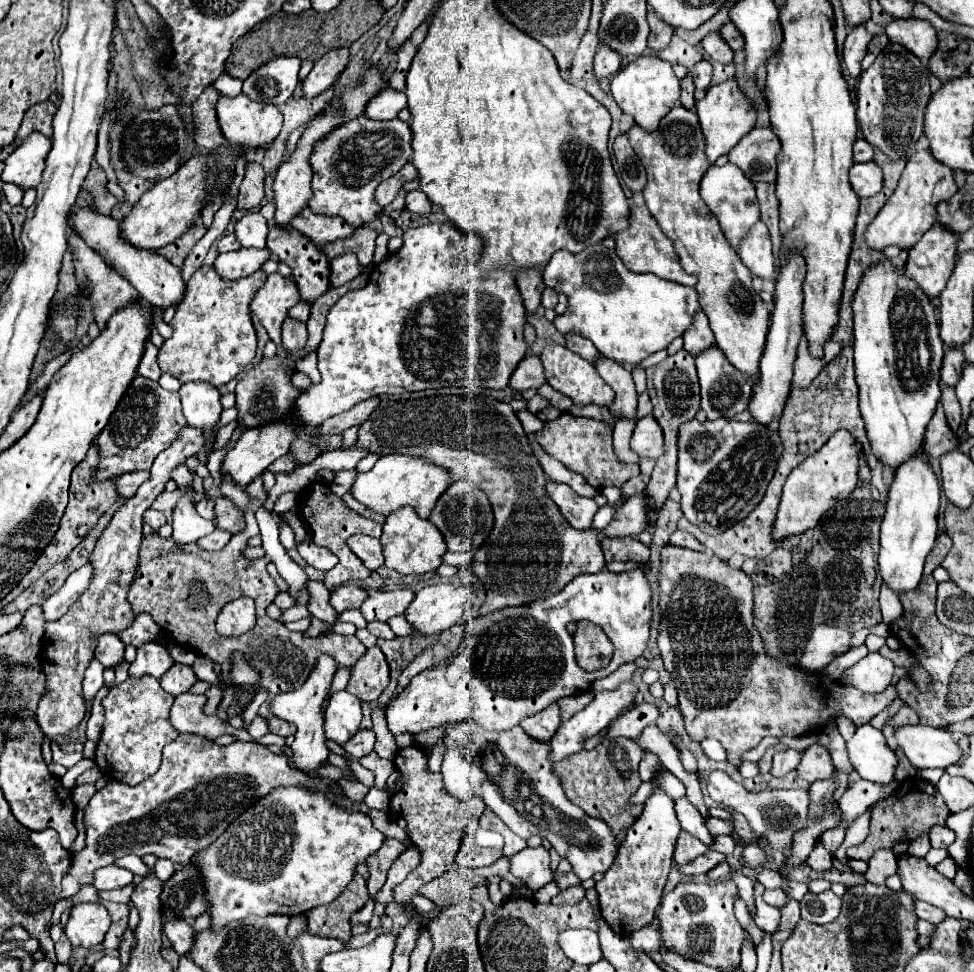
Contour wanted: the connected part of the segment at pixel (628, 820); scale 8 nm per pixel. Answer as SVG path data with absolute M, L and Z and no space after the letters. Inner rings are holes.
M629 740L629 748L625 756L629 758L621 758L615 762L611 742L601 742L591 752L583 750L583 752L577 752L575 756L569 756L567 760L555 762L555 774L561 780L561 788L565 796L573 804L583 808L589 816L603 820L611 828L613 836L619 836L621 832L631 828L633 822L643 812L643 804L635 804L635 806L629 804L629 798L637 792L641 784L639 762L641 762L643 750L639 748L639 744Z

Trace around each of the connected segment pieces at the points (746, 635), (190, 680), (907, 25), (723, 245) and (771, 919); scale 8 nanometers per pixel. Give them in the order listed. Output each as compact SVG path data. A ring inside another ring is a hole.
M667 544L661 550L661 600L663 614L659 628L659 650L665 662L665 670L671 674L679 694L679 710L685 720L687 734L701 742L703 738L717 738L725 752L727 762L735 768L741 766L743 752L755 748L765 736L803 736L809 732L821 732L829 718L845 714L855 726L863 726L881 710L885 710L895 698L895 686L879 694L865 694L855 688L847 688L829 680L823 672L799 672L785 664L785 660L769 658L763 648L763 640L753 626L753 586L743 570L735 570L719 558Z
M173 664L171 670L165 672L165 676L161 678L161 686L165 692L179 696L183 692L189 692L189 688L197 682L195 672L191 666L183 666L183 664Z
M909 18L909 20L891 20L885 28L885 34L891 42L905 46L919 60L927 62L937 50L937 32L927 20Z
M677 106L661 120L661 128L655 132L633 126L627 136L647 170L647 184L643 188L647 208L661 230L671 236L683 270L697 276L695 290L699 294L699 304L709 318L719 348L743 374L751 372L757 376L765 336L769 332L769 310L751 286L751 272L739 260L719 220L715 220L715 214L699 196L699 182L711 164L705 156L705 138L697 114Z
M759 882L754 885L754 898L757 908L754 921L762 931L774 933L779 926L781 914L779 909L764 902L762 898L764 891L765 888Z

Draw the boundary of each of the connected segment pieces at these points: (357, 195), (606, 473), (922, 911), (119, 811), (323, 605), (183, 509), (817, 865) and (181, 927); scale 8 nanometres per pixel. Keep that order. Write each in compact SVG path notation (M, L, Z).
M361 116L359 120L339 126L327 136L327 140L317 144L311 156L315 174L311 182L313 196L309 200L309 208L317 214L341 216L353 226L377 220L383 208L373 200L375 188L399 172L411 160L411 152L411 128L399 118L375 122Z
M561 414L559 418L545 422L543 430L531 432L529 440L539 444L551 458L559 460L569 470L581 474L593 488L601 490L605 486L621 488L629 478L639 474L639 464L627 464L617 460L611 440L611 428L605 422L593 418L579 418L571 414Z
M915 900L915 910L917 910L917 916L921 920L933 922L933 924L939 924L943 918L947 918L947 914L941 908L935 908L935 906L925 904L925 902L919 902L919 900Z
M179 734L171 744L163 748L163 762L161 768L143 780L137 786L127 786L123 782L111 780L103 792L97 792L89 806L85 808L85 826L87 826L87 838L85 848L73 854L71 868L61 880L61 900L69 900L79 892L83 884L93 884L95 870L113 864L117 858L135 854L155 854L157 858L167 858L175 864L189 864L191 856L199 850L211 844L219 834L225 832L227 824L251 804L251 800L259 800L275 788L275 784L303 784L303 786L335 786L333 780L311 780L303 776L301 772L293 770L287 764L285 754L273 754L269 748L261 744L229 744L219 746L213 740L207 740L199 734Z
M307 580L307 592L309 592L309 604L307 604L307 610L323 620L323 622L329 622L331 626L337 622L337 612L331 608L329 604L329 592L325 588L323 582L313 582L313 580Z
M183 494L173 510L173 540L177 544L191 544L215 530L213 522L201 518L195 512L191 494Z
M819 844L819 848L815 848L811 852L811 856L807 856L805 864L809 868L813 868L815 872L829 872L829 870L835 870L833 868L833 856L823 848L823 844Z
M169 920L165 924L165 936L179 956L187 956L195 944L195 930L185 920Z

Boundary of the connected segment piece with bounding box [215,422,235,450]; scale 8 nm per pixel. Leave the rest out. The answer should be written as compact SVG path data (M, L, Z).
M231 422L231 424L227 424L227 426L223 426L223 428L219 430L219 434L217 434L217 446L215 446L215 450L223 450L223 448L229 444L233 430L235 430L235 422Z

